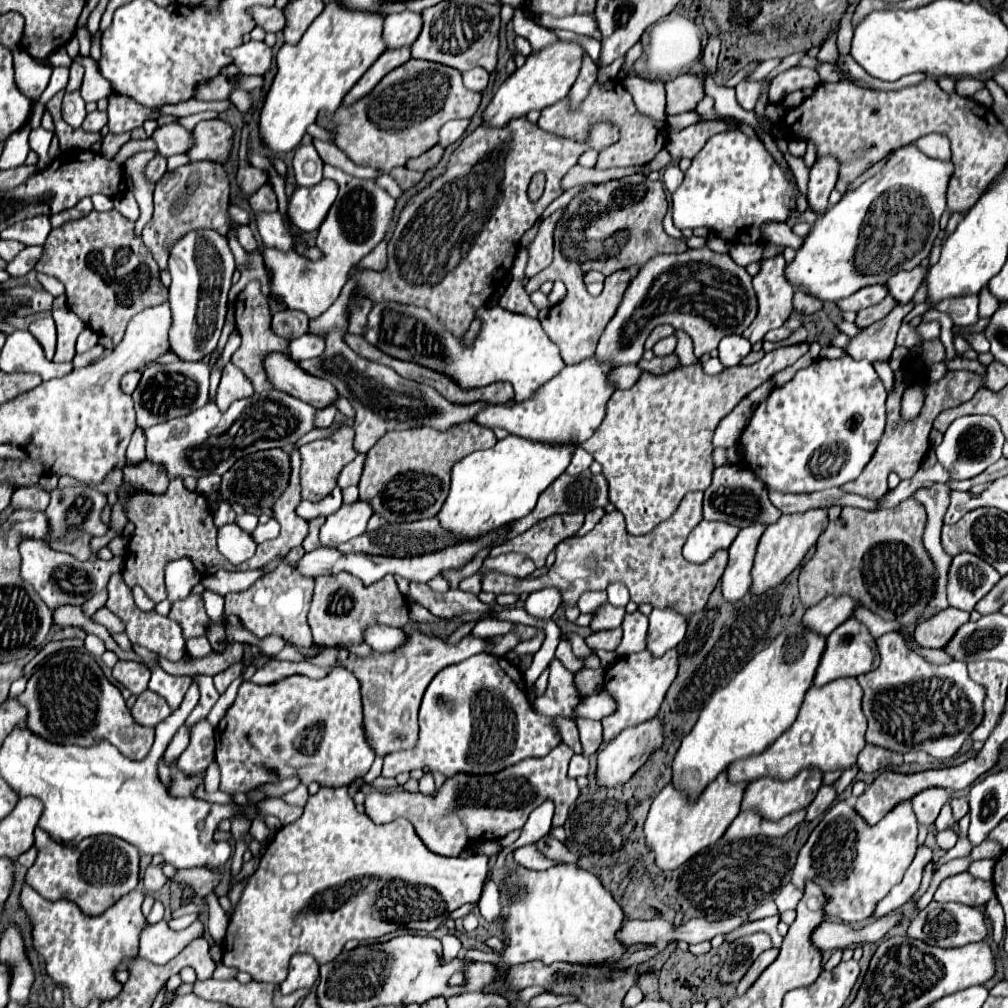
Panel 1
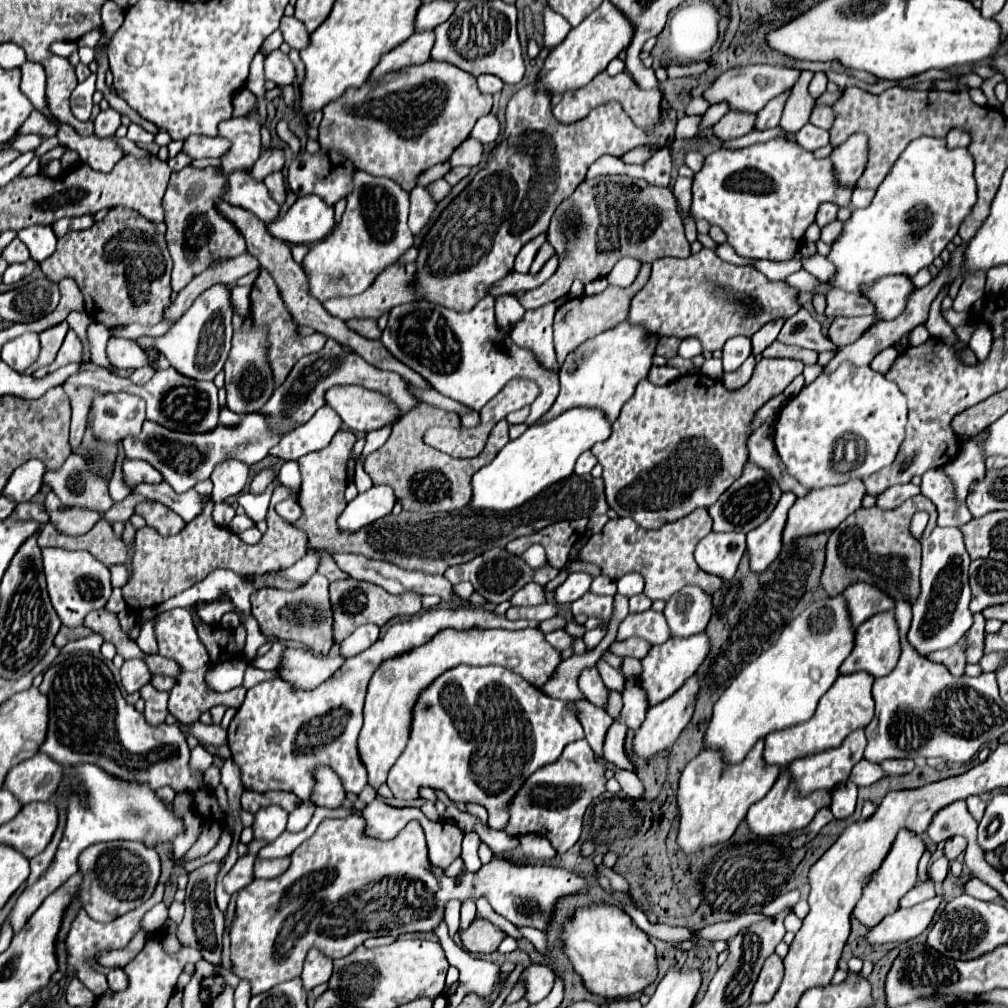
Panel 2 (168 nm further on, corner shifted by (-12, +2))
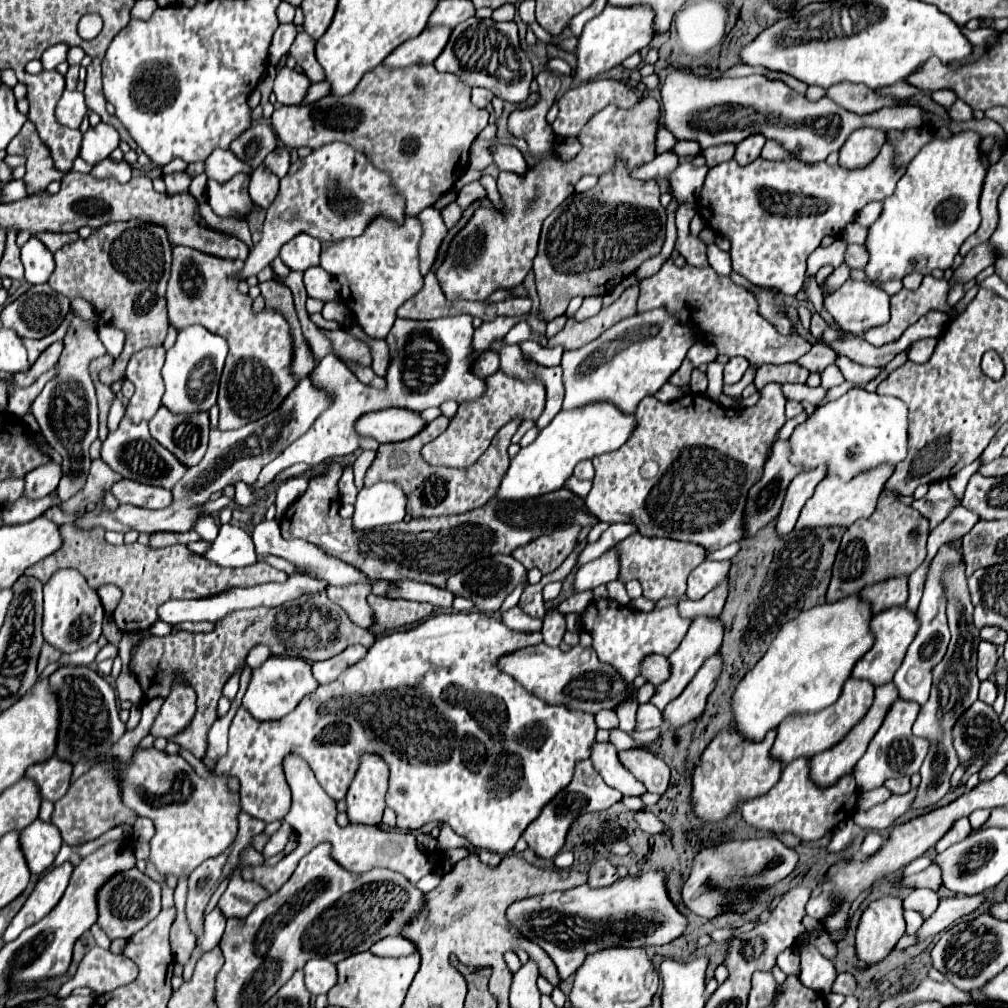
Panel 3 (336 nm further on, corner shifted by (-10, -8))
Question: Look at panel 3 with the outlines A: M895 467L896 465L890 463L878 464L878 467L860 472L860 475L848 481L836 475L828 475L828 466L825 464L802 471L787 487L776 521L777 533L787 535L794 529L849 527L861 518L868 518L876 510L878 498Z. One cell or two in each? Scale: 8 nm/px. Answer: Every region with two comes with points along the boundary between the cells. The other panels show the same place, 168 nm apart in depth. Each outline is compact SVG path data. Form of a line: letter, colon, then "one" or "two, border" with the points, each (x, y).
A: two, border (828, 475), (814, 488), (814, 491), (803, 505), (794, 525), (795, 528)

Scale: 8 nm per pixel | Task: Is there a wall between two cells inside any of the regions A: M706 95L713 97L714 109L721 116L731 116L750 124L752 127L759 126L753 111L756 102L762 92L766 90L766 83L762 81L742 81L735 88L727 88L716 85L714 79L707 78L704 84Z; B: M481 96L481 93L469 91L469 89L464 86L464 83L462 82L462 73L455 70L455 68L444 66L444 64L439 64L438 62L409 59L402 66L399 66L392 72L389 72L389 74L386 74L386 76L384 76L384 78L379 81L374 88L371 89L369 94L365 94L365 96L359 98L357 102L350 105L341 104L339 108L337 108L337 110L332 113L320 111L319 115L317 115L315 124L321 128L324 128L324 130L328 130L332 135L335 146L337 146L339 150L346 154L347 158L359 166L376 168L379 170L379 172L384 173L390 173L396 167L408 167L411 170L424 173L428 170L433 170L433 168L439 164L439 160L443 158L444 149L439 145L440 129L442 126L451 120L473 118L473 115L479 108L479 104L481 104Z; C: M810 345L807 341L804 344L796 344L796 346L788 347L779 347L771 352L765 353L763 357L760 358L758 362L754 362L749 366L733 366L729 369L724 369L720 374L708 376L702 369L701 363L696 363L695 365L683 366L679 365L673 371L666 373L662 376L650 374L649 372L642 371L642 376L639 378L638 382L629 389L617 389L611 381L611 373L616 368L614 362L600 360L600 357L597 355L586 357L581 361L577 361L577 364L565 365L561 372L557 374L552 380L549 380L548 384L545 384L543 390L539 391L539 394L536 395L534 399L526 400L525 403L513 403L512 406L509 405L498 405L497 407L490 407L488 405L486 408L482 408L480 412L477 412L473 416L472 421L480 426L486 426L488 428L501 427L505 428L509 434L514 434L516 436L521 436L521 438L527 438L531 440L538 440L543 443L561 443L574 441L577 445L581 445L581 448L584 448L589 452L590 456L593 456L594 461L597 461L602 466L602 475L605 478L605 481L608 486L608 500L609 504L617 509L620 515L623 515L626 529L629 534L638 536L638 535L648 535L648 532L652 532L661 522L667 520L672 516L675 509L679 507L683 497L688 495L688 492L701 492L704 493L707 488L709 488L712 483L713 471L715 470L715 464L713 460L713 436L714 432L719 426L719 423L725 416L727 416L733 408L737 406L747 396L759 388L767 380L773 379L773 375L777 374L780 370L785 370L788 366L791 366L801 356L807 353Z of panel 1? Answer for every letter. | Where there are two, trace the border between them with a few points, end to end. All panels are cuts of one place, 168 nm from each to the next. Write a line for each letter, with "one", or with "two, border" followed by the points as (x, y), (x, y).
A: two, border (734, 88), (736, 101), (745, 110), (752, 111)
B: two, border (438, 145), (436, 144), (416, 158), (411, 158), (405, 164), (406, 166)
C: two, border (617, 390), (606, 403), (602, 422), (588, 438), (579, 444)

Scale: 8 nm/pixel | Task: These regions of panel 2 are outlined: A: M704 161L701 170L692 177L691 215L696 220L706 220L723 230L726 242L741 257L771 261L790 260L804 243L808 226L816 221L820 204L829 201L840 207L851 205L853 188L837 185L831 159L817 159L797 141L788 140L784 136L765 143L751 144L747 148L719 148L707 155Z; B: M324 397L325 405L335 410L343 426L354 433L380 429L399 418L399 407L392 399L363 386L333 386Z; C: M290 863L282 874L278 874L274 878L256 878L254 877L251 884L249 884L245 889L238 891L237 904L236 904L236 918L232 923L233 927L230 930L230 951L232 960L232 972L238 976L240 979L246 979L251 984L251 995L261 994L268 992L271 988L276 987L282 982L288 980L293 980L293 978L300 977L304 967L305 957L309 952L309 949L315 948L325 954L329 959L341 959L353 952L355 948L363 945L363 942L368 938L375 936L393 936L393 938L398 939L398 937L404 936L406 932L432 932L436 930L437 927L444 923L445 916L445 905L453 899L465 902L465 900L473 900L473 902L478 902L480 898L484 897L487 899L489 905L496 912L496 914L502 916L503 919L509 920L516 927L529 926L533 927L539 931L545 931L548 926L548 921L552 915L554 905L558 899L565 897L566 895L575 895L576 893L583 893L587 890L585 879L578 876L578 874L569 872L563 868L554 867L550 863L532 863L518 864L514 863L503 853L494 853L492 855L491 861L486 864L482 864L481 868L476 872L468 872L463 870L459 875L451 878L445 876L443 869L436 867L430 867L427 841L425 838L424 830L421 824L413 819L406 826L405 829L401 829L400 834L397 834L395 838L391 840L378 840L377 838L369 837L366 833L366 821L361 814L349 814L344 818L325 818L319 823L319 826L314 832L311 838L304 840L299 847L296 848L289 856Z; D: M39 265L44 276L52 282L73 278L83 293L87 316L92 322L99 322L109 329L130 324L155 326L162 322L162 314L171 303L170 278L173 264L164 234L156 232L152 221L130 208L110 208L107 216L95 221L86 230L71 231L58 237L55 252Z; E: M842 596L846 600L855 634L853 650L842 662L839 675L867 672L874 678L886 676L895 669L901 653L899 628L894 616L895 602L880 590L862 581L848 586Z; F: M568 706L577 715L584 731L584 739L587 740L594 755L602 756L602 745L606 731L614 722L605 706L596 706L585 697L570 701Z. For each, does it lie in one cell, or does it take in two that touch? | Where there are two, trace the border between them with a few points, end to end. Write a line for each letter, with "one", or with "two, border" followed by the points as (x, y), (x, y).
A: one
B: one
C: one
D: one
E: two, border (893, 610), (880, 611), (871, 615), (856, 629)
F: one

